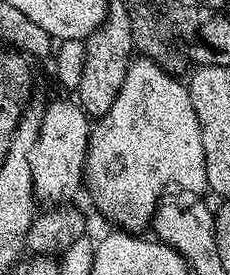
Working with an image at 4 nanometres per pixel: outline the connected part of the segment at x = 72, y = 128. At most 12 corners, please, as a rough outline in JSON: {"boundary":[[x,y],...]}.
{"boundary":[[77,100],[42,110],[32,153],[39,202],[84,181],[91,118]]}

